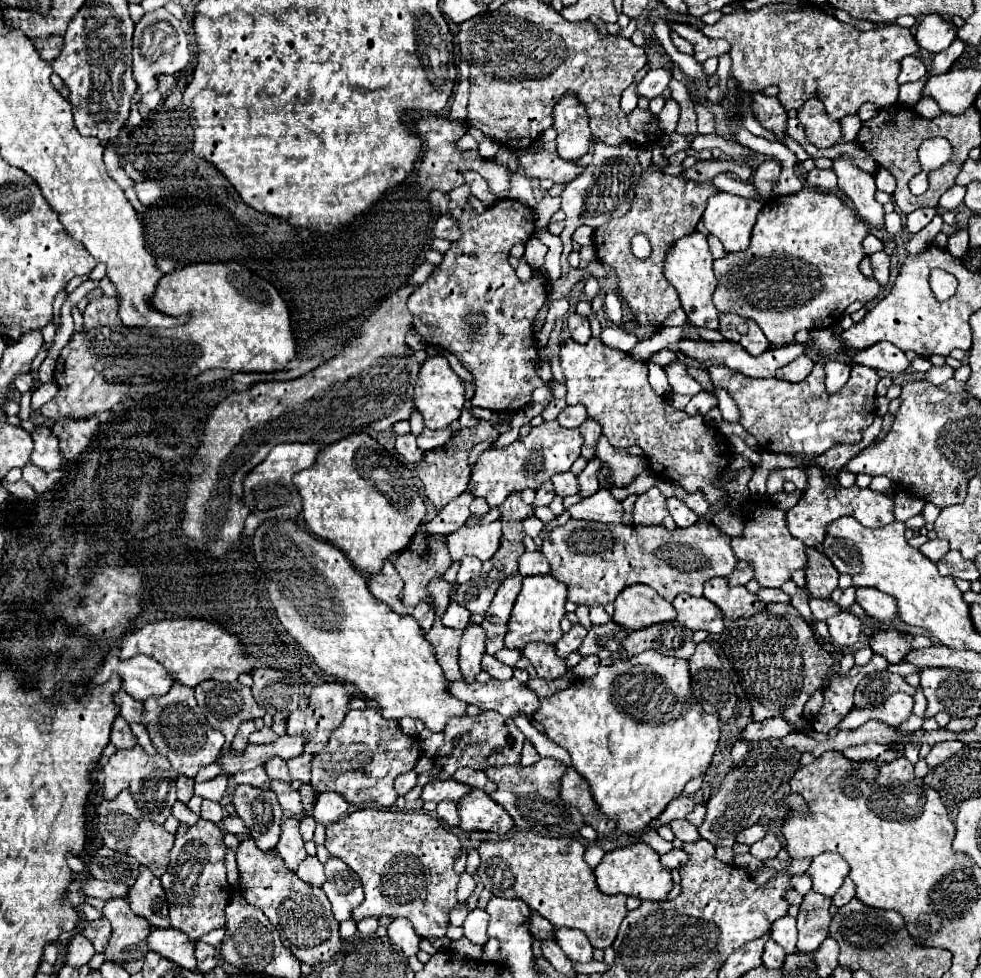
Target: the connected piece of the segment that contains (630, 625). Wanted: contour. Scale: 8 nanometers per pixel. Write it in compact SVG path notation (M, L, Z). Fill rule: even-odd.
M628 585L614 601L612 619L624 625L628 631L636 631L654 623L672 621L676 611L670 601L662 599L648 585Z

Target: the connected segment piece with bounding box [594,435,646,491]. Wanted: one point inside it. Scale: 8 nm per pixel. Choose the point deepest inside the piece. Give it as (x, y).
(619, 468)

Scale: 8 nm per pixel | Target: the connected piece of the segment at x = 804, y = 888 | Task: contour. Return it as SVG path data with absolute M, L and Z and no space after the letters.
M796 875L792 877L792 887L800 893L800 895L806 895L810 889L812 889L812 879L808 875Z

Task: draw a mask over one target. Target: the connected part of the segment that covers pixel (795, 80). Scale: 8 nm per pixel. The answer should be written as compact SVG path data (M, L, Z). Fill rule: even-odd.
M772 3L756 11L738 9L730 15L724 15L714 25L704 25L702 31L712 39L722 37L732 45L730 49L732 75L736 77L738 85L744 91L762 91L768 85L778 85L780 87L778 101L786 111L798 109L810 97L820 97L830 117L838 121L848 113L856 113L858 107L866 101L878 103L878 107L886 107L888 103L898 101L896 79L900 75L900 61L906 55L916 55L920 51L910 29L888 23L882 29L860 31L848 23L838 21L834 15L824 13L824 9L814 3L808 5Z

